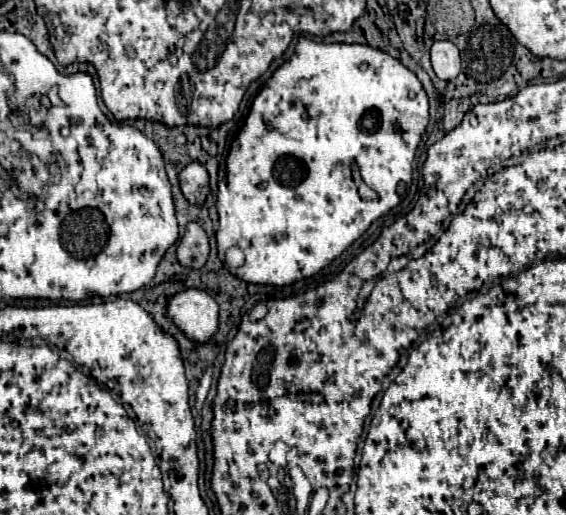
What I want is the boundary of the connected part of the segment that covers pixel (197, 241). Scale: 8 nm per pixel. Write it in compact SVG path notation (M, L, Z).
M191 222L187 226L187 232L178 243L176 254L181 265L187 268L199 269L206 263L209 256L209 240L205 230L197 222Z

